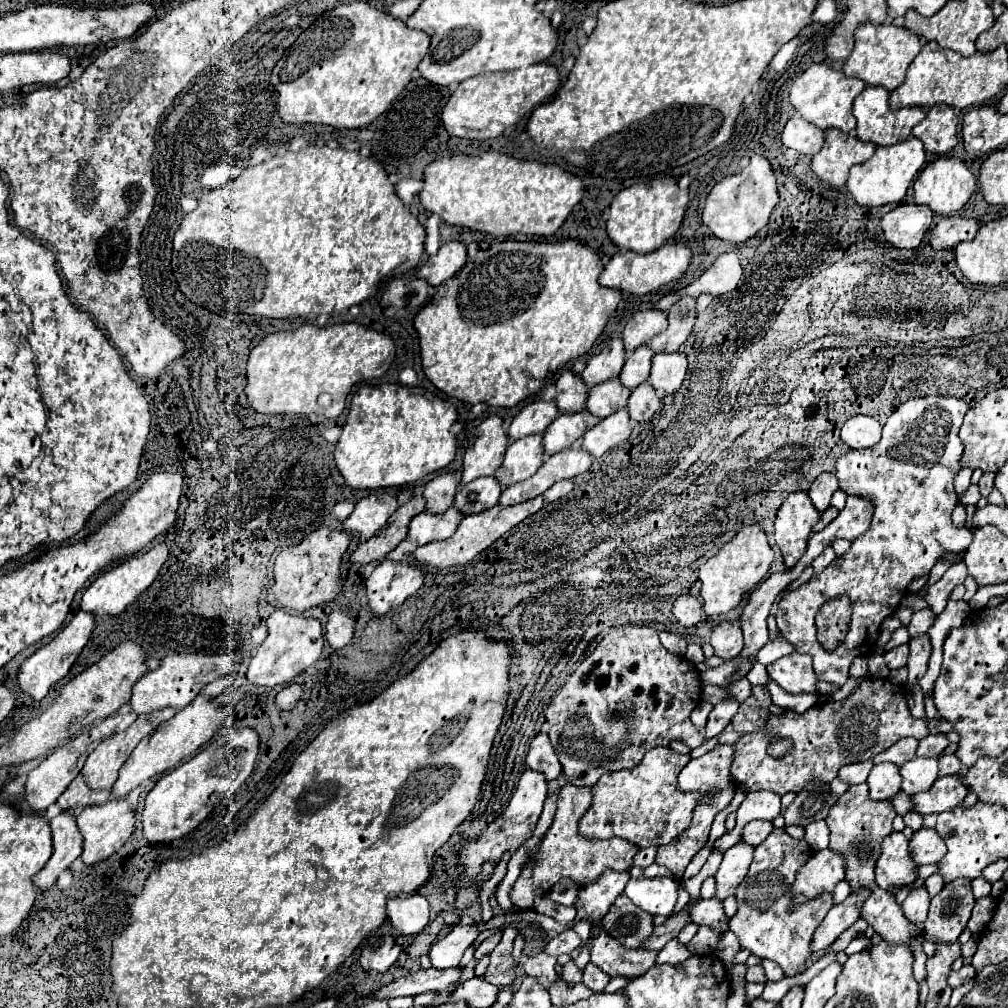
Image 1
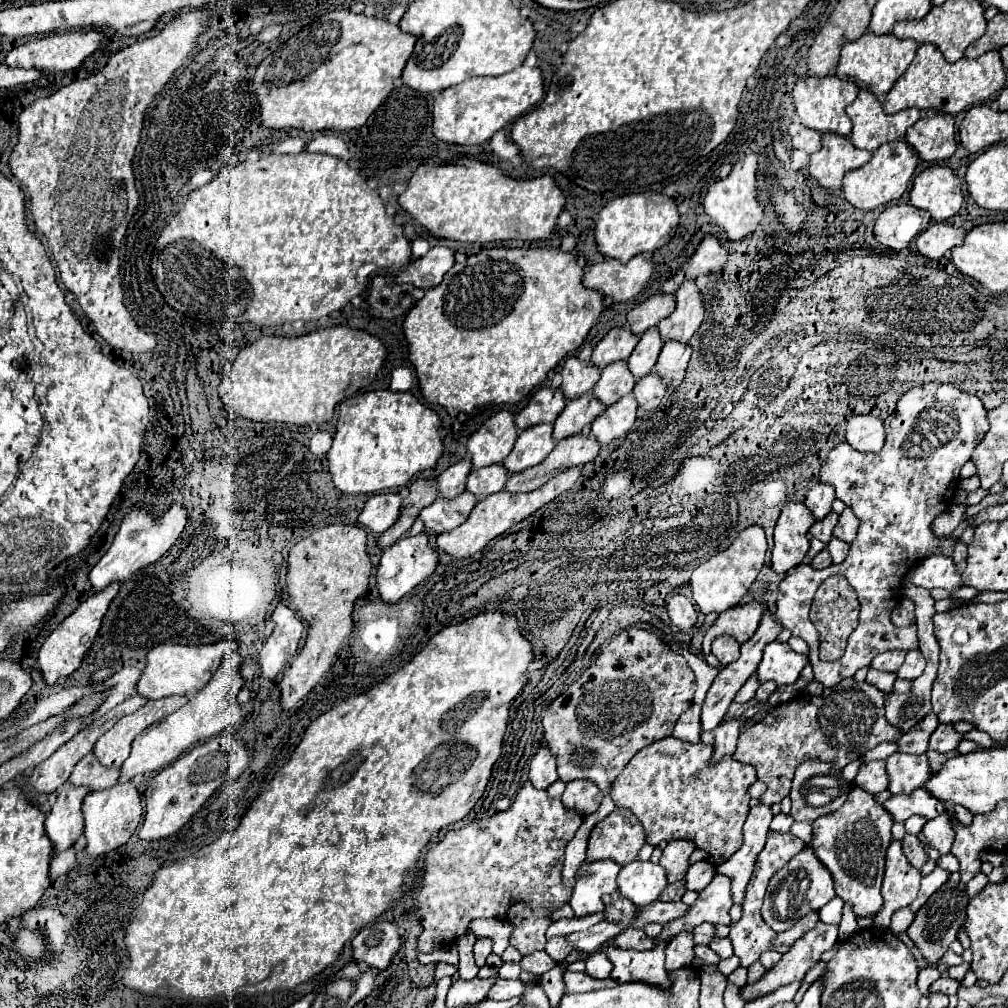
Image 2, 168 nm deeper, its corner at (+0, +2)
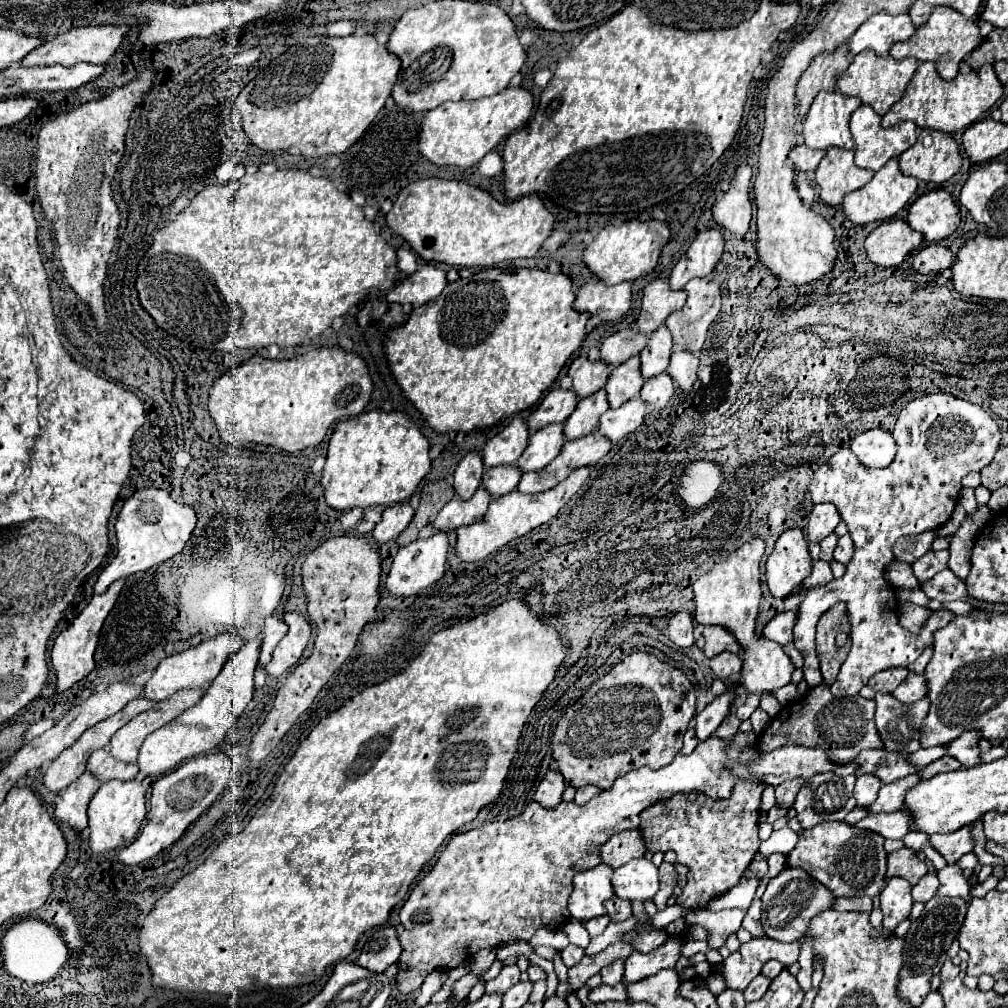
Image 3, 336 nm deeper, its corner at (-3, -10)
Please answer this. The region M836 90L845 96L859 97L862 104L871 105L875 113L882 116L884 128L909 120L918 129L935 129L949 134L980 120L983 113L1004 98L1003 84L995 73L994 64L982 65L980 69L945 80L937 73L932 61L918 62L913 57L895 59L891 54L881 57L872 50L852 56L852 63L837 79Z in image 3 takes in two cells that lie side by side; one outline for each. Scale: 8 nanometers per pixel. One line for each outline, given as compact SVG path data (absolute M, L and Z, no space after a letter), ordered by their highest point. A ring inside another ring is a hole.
M872 50L861 51L852 56L852 63L837 79L836 90L845 96L859 97L862 104L871 105L875 113L885 116L894 103L904 95L906 85L913 78L917 67L918 59L913 57L895 59L891 57L891 54L888 57L881 57Z
M932 61L918 62L913 78L906 85L904 95L882 116L881 125L884 128L897 125L899 122L911 121L918 129L935 129L953 134L980 120L981 115L992 109L1004 98L1003 84L994 70L994 64L982 65L980 69L969 73L958 74L955 79L945 80L937 73Z

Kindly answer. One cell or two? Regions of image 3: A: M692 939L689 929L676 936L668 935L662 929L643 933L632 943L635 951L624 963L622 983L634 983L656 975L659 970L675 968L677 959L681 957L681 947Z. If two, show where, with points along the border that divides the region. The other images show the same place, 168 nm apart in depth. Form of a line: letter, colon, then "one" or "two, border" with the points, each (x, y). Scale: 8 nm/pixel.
A: two, border (668, 935), (661, 944), (646, 953), (635, 950)

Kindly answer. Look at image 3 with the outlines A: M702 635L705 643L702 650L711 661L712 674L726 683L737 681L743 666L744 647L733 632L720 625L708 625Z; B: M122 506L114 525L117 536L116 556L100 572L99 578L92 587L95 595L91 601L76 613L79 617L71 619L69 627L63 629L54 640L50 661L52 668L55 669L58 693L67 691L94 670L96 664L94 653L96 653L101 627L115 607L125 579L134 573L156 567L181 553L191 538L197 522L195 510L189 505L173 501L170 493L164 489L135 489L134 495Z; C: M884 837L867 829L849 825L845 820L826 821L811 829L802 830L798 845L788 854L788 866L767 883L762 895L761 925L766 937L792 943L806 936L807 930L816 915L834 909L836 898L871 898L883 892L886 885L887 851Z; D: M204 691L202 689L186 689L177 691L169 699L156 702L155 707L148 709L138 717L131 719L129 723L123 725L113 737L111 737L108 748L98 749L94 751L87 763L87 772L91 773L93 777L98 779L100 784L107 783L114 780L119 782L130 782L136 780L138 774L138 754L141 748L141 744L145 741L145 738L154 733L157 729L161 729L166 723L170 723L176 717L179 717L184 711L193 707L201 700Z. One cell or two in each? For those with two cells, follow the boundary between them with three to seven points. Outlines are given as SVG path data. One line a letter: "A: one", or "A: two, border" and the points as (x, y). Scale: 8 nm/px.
A: two, border (741, 655), (727, 650), (715, 654), (710, 660)
B: two, border (124, 579), (119, 578), (115, 580), (102, 593), (95, 594)
C: two, border (787, 866), (802, 868), (812, 877), (816, 878), (835, 898)
D: two, border (108, 748), (107, 750), (117, 760), (136, 763)

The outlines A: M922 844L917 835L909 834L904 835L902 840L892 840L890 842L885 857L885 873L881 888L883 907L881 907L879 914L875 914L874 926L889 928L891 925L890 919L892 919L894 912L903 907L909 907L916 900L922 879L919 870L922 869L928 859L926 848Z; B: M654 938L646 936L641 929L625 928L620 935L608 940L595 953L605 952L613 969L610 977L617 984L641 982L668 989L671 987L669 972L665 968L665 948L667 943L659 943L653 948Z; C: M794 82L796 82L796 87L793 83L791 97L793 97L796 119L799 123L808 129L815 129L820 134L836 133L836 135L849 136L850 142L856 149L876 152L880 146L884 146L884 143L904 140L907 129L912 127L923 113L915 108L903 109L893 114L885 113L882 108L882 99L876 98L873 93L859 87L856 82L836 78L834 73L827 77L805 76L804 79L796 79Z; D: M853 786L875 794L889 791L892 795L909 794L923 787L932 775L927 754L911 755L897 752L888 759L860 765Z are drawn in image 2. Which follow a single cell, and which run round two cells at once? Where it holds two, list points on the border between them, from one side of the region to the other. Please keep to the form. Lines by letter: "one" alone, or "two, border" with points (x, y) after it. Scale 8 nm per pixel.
A: two, border (901, 840), (901, 851), (905, 858), (914, 867), (919, 869)
B: two, border (652, 948), (635, 950), (617, 948), (610, 945), (605, 951)
C: two, border (861, 88), (844, 110), (852, 123), (849, 136)
D: two, border (885, 760), (886, 775), (887, 790)

